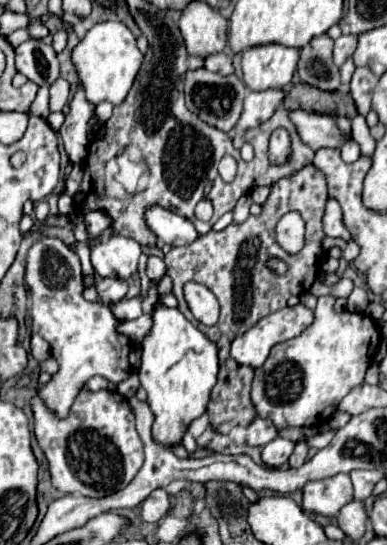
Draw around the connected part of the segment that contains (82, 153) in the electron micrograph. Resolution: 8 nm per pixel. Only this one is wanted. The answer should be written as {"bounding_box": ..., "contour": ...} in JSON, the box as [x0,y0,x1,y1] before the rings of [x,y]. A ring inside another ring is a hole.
{"bounding_box":[58,91,94,165],"contour":[[[78,91],[70,101],[70,113],[66,115],[62,129],[58,131],[64,143],[66,155],[74,165],[80,165],[88,155],[86,131],[88,131],[88,119],[92,111],[94,111],[94,105],[86,101],[84,91]]]}

